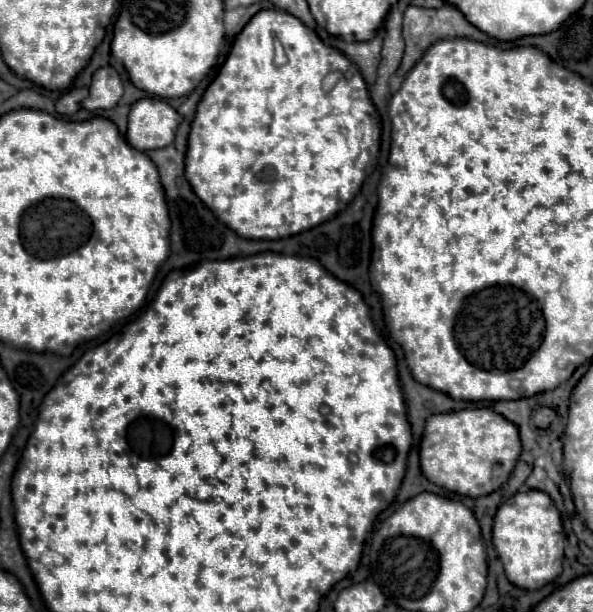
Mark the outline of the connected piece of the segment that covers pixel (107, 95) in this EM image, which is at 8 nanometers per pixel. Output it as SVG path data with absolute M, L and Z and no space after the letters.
M107 65L107 67L99 67L93 73L93 83L89 89L89 97L83 99L83 107L89 111L95 109L113 109L119 99L123 95L123 83L119 73Z

